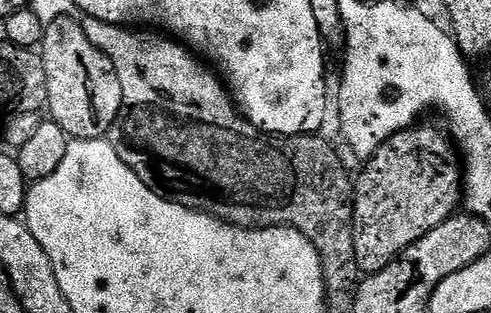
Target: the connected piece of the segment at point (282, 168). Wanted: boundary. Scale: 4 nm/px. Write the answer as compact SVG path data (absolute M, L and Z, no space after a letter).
M87 16L81 17L79 24L90 44L105 54L110 64L114 64L114 72L118 72L122 84L122 108L110 131L110 141L122 164L129 166L146 188L172 202L189 206L191 210L200 210L221 222L229 222L231 226L243 226L245 230L289 226L291 230L302 232L320 254L329 295L351 295L355 291L362 271L354 256L354 178L348 175L335 148L320 138L324 136L266 135L248 123L237 110L223 81L189 47L163 33L115 26Z

